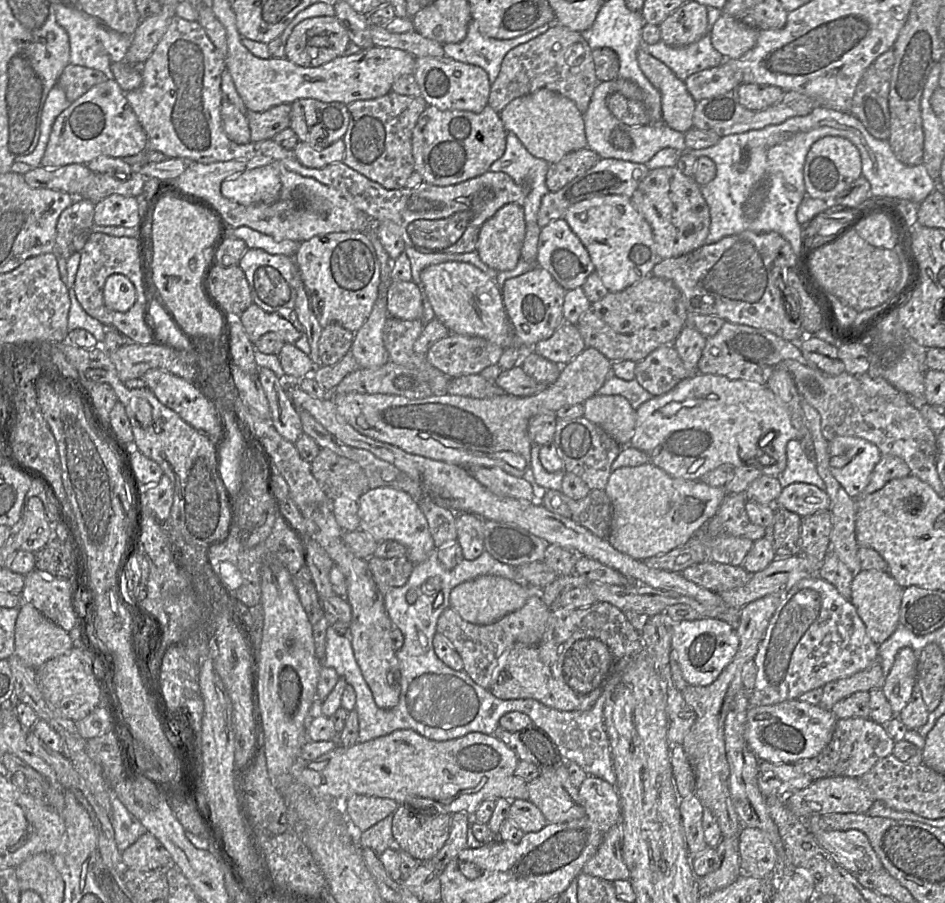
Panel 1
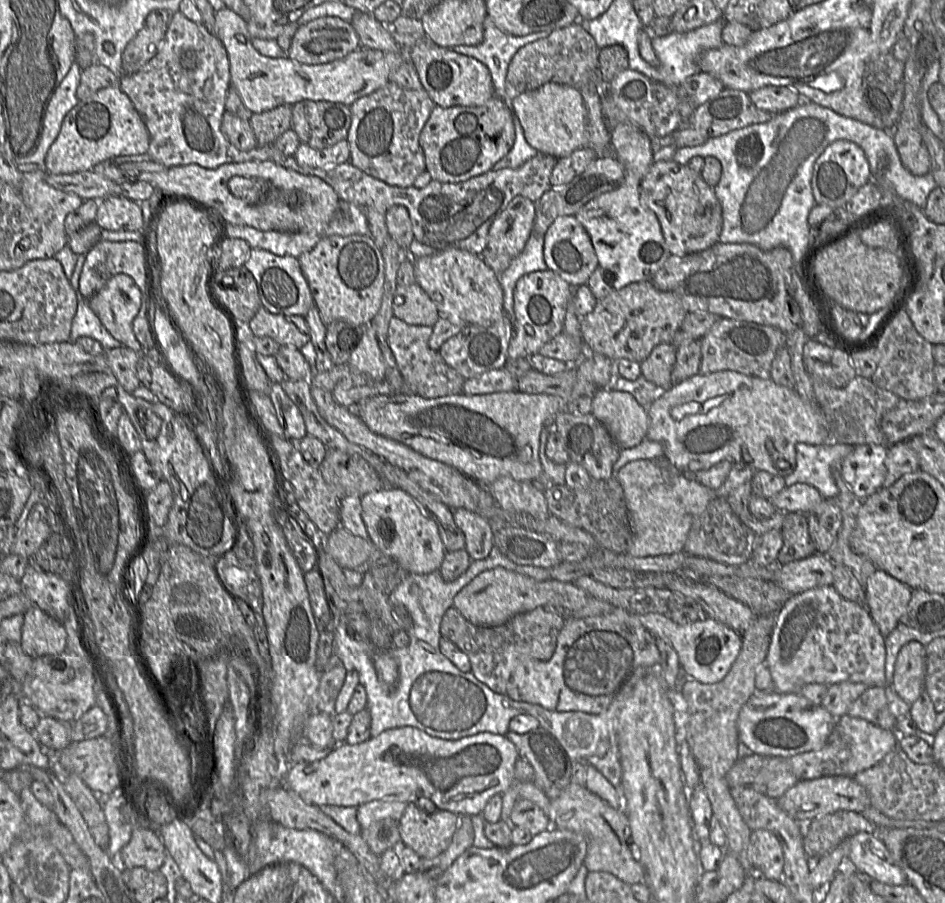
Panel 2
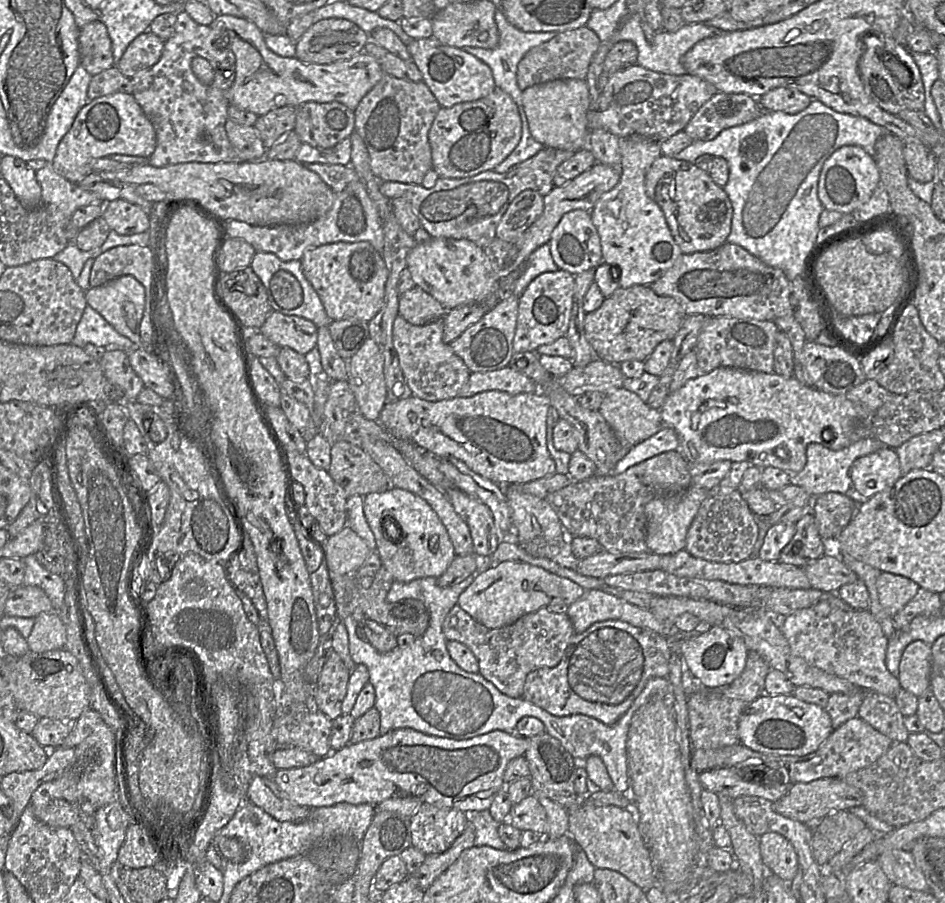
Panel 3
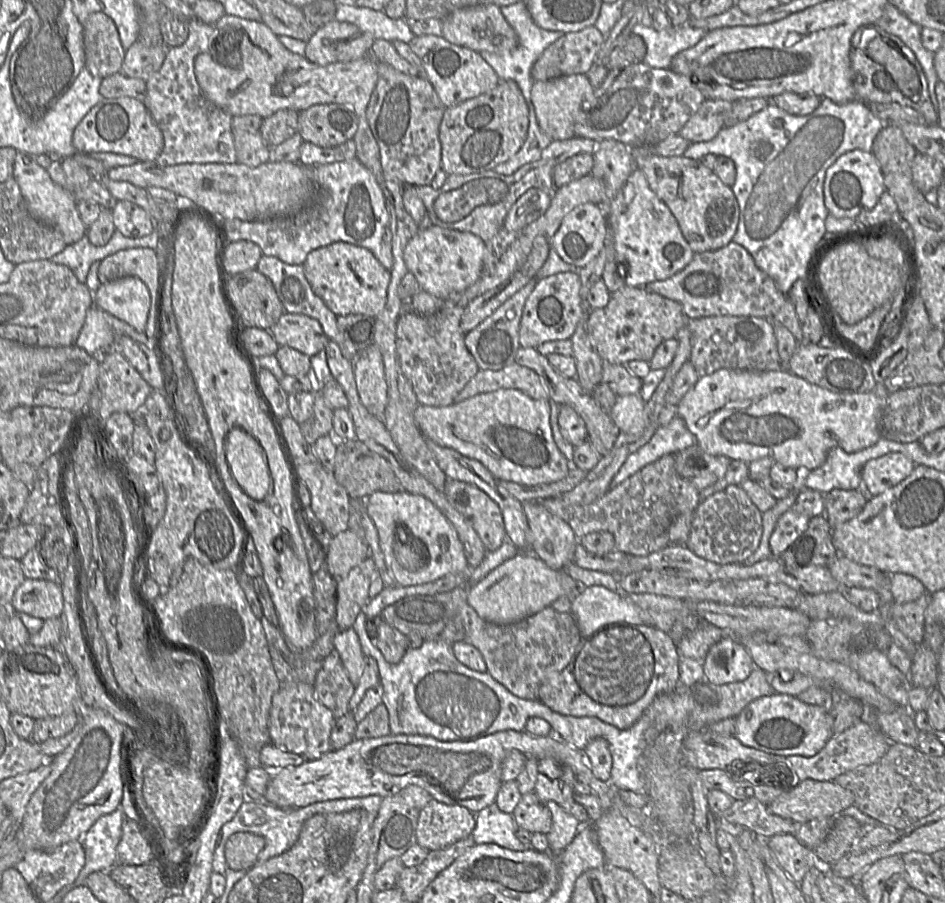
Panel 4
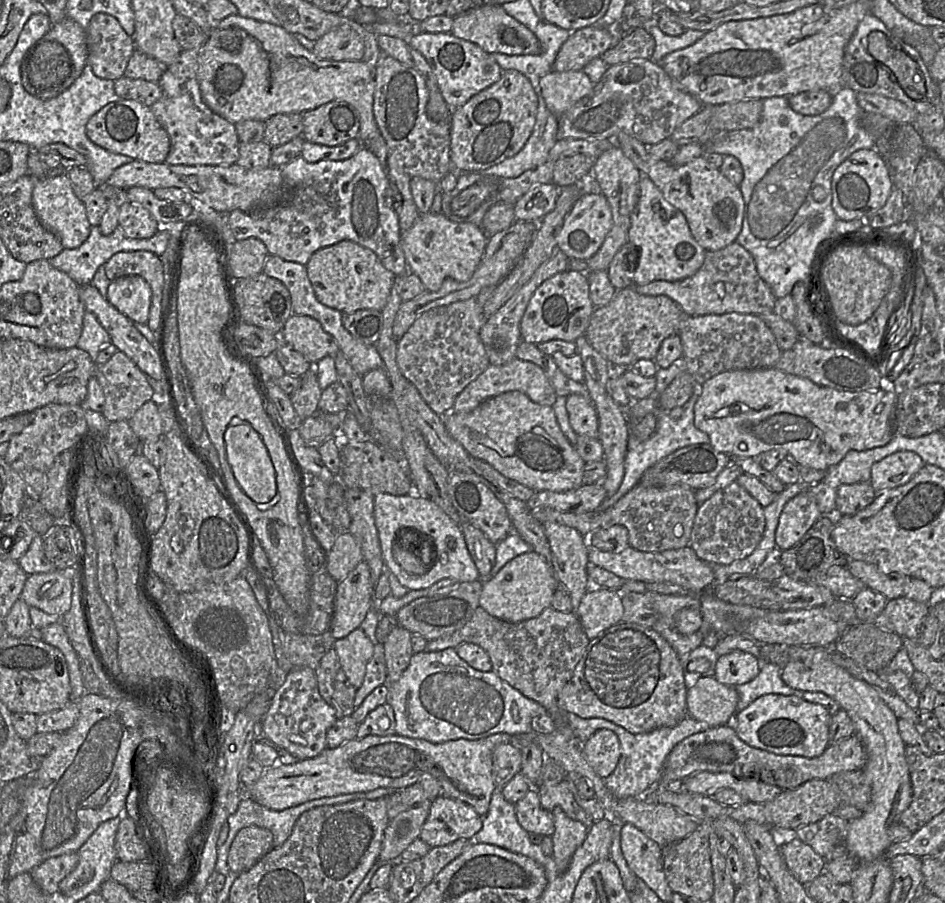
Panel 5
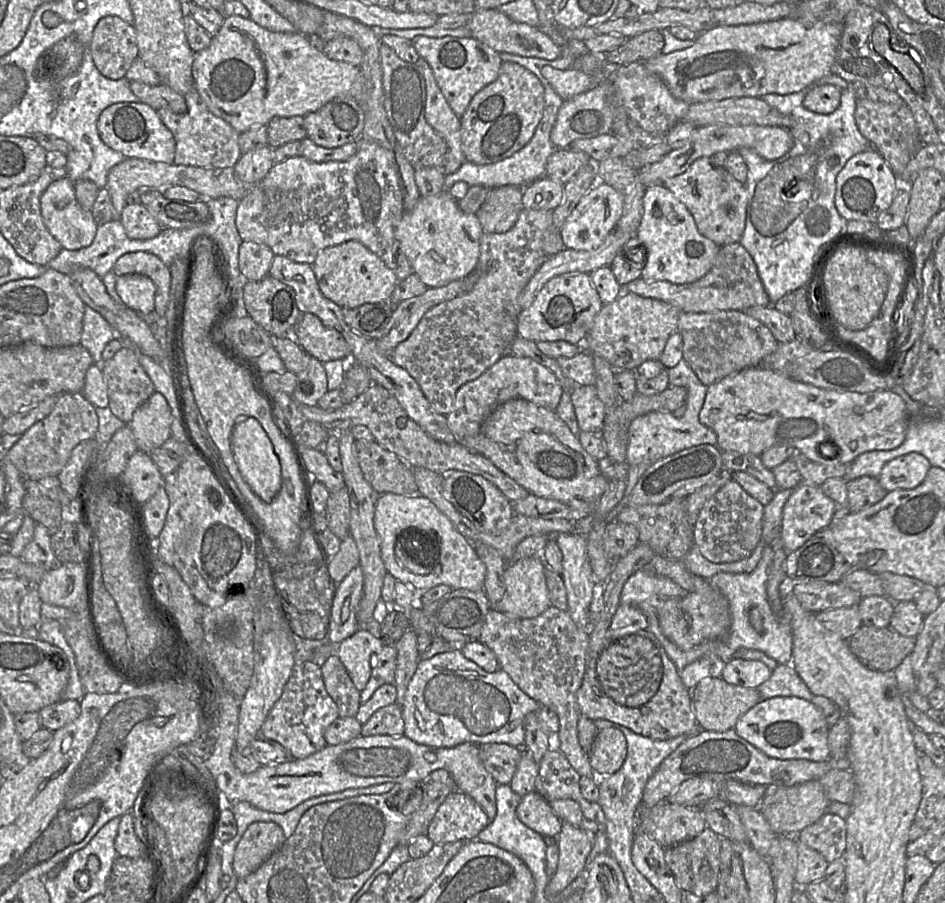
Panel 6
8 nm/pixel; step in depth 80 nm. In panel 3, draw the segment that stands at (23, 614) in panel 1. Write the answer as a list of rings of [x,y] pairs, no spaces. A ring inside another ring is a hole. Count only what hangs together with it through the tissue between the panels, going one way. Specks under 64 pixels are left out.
[[[57,611],[42,612],[34,619],[33,629],[26,638],[30,651],[42,653],[63,649],[67,632]]]

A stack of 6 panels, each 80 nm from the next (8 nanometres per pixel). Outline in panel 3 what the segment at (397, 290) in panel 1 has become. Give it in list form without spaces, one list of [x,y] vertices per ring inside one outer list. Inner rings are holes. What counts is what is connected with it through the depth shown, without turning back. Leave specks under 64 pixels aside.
[[[418,286],[399,295],[398,315],[413,325],[428,324],[445,314],[446,309]]]

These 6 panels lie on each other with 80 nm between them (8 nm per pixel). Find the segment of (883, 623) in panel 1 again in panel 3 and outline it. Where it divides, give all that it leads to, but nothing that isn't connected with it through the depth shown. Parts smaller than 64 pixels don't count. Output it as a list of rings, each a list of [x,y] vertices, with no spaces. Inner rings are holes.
[[[882,572],[877,579],[877,591],[882,607],[892,617],[912,600],[920,587],[904,576]]]

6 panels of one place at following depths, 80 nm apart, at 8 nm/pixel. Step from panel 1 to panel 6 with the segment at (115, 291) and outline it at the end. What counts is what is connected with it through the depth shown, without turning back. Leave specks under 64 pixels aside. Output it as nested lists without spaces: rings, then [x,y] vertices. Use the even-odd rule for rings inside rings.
[[[127,274],[115,278],[115,290],[120,302],[140,315],[151,313],[155,308],[156,286],[141,274]]]

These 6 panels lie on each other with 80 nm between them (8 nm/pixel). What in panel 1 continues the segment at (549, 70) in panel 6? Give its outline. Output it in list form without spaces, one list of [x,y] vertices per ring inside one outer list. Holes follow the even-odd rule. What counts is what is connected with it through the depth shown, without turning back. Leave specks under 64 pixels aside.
[[[547,88],[514,99],[500,112],[500,118],[506,131],[514,133],[529,153],[550,164],[587,146],[583,114],[571,99]]]

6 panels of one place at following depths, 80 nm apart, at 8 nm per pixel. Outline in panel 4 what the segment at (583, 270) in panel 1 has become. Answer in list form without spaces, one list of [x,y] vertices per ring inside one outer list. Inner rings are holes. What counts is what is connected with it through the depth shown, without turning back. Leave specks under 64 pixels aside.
[[[585,203],[566,215],[551,239],[551,247],[564,262],[579,270],[598,255],[607,236],[609,236],[609,225],[603,205]]]

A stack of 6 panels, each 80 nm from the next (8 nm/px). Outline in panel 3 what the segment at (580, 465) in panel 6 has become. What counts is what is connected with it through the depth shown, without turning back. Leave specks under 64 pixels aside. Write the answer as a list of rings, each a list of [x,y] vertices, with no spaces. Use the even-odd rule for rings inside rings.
[[[486,391],[472,397],[457,396],[436,402],[411,396],[397,402],[387,402],[377,422],[394,438],[414,443],[437,458],[455,457],[480,476],[507,486],[528,483],[556,473],[546,440],[547,416],[551,407],[550,398],[540,391],[520,394]]]

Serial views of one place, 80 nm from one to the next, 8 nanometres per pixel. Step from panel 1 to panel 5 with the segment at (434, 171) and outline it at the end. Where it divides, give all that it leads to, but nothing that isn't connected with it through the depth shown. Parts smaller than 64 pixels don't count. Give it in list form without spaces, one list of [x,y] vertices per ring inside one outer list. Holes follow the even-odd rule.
[[[510,69],[510,70],[502,70],[500,79],[491,85],[490,87],[484,89],[483,91],[479,92],[478,94],[471,97],[463,106],[454,109],[451,113],[450,119],[450,160],[452,164],[452,168],[459,172],[480,172],[482,170],[488,169],[492,166],[495,166],[502,161],[513,157],[516,155],[526,144],[527,140],[529,139],[535,121],[536,121],[536,113],[538,109],[538,95],[534,90],[529,79],[522,74],[521,72]]]

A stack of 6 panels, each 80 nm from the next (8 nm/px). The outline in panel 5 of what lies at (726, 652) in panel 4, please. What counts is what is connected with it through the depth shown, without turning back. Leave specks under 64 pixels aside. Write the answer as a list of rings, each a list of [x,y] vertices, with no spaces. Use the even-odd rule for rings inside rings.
[[[741,650],[720,656],[715,664],[714,678],[727,686],[738,686],[753,680],[760,671],[762,660]]]

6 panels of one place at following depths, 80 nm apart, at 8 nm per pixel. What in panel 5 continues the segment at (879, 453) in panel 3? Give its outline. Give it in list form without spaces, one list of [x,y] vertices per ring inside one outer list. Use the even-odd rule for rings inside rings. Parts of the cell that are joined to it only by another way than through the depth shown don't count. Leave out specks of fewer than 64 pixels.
[[[895,452],[872,465],[870,483],[876,492],[896,488],[909,482],[924,465],[916,453]]]

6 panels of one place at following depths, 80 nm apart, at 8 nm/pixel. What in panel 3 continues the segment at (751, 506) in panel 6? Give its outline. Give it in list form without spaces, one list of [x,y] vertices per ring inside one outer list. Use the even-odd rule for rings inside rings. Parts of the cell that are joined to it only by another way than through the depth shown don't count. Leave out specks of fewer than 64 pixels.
[[[738,489],[715,497],[707,497],[701,504],[686,536],[685,549],[695,557],[714,562],[737,563],[753,556],[759,535],[758,517],[751,511]]]

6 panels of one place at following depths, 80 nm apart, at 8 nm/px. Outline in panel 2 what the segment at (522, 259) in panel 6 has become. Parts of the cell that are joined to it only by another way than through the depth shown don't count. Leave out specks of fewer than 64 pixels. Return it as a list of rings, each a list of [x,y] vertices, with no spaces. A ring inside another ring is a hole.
[[[395,316],[389,322],[388,344],[405,380],[406,391],[404,392],[410,392],[426,399],[462,393],[465,379],[445,363],[438,351],[428,346],[432,332],[431,326],[410,325]]]

